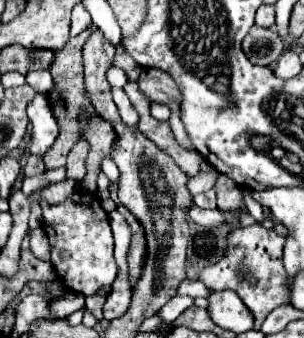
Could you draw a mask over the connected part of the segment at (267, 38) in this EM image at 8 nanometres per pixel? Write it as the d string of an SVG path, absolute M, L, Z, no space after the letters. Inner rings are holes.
M253 26L243 40L243 52L253 64L269 66L283 52L283 40L271 28Z

